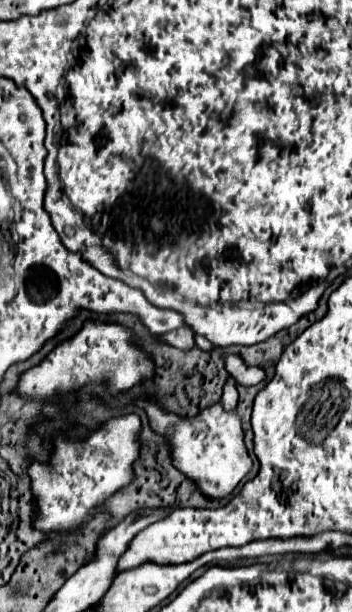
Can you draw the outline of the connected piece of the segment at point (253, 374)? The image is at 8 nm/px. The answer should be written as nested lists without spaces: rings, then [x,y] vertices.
[[[227,356],[225,364],[227,364],[227,372],[231,372],[233,378],[237,378],[237,382],[243,384],[243,386],[259,384],[265,378],[263,368],[259,368],[259,366],[247,366],[239,356]]]

